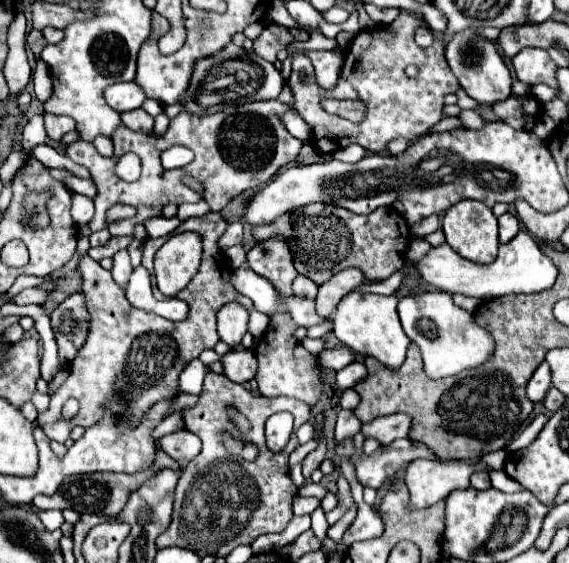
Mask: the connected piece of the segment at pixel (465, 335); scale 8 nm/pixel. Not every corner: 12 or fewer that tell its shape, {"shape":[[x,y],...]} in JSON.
{"shape":[[449,293],[399,299],[431,379],[493,357],[493,337]]}

